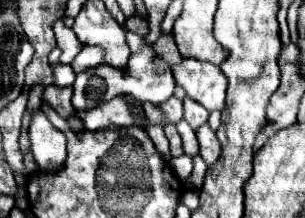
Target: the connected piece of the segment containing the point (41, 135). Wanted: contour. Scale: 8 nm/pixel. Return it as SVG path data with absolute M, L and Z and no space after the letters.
M42 110L32 115L28 135L38 168L44 172L60 170L67 156L67 140L62 132L53 127Z

